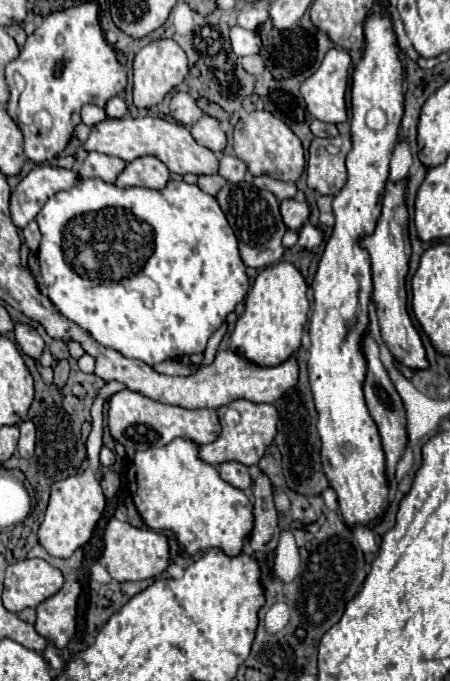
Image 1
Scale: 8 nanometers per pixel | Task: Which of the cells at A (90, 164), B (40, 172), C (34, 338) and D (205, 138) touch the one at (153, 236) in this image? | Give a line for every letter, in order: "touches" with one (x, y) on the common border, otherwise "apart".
A: touches (99, 179)
B: touches (54, 195)
C: apart
D: apart

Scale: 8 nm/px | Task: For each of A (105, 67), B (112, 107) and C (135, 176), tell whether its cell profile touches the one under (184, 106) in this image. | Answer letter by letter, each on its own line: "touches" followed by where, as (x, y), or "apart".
A: apart
B: apart
C: apart

